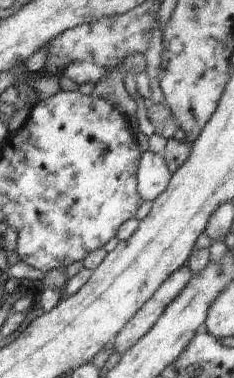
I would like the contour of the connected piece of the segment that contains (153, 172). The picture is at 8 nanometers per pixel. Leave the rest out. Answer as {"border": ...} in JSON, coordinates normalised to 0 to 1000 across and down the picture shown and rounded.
{"border":[[[637,397],[607,407],[590,434],[585,497],[611,532],[658,532],[714,497],[731,468],[735,455],[692,410]]]}

